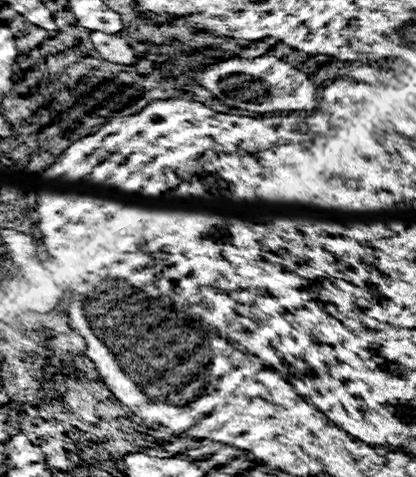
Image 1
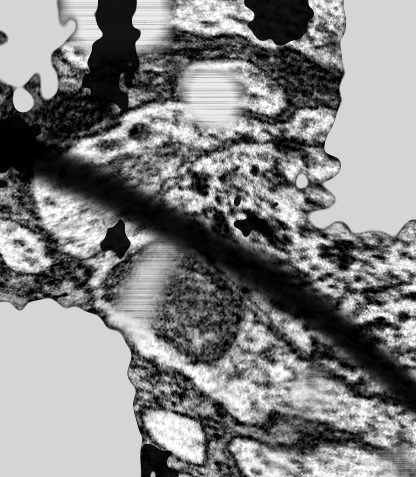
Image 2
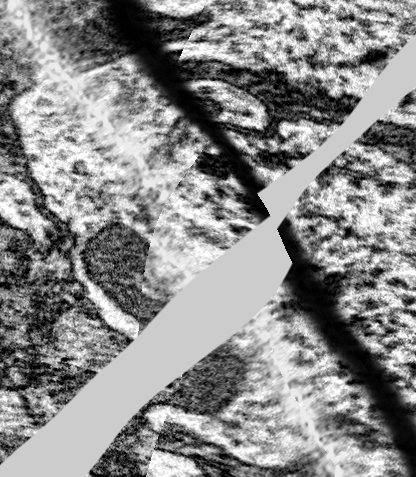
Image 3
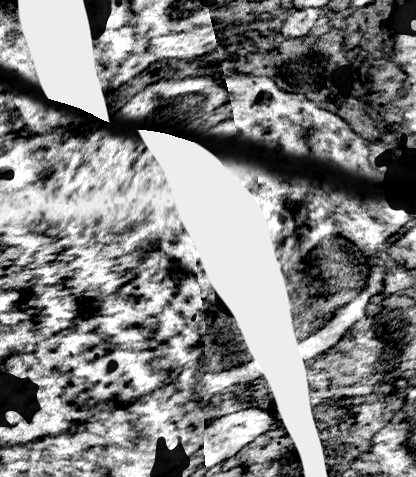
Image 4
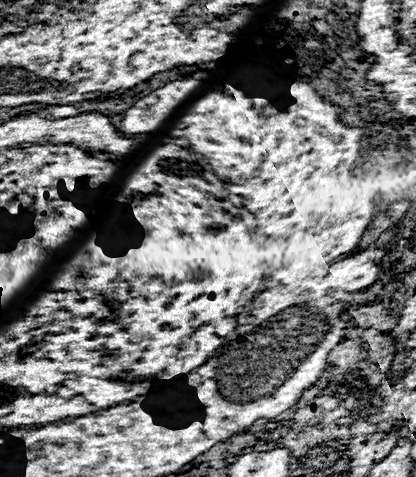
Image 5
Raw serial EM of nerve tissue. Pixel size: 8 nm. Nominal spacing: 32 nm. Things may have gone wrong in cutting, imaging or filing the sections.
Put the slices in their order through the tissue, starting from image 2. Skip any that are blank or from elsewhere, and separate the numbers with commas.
2, 3, 4, 1, 5

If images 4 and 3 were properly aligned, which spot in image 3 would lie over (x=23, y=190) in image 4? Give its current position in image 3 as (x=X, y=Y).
(x=342, y=224)

